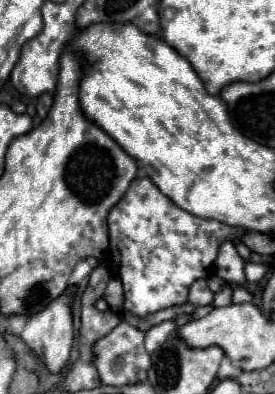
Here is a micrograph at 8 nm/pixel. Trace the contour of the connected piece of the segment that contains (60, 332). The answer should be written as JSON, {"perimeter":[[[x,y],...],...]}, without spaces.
{"perimeter":[[[70,286],[64,294],[60,294],[56,300],[52,300],[44,310],[40,310],[36,314],[36,318],[32,318],[26,324],[26,328],[20,332],[20,338],[36,352],[36,356],[40,360],[46,362],[50,372],[60,372],[70,358],[70,346],[72,346],[72,338],[74,338],[74,330],[72,330],[74,294],[76,294],[76,286]]]}

